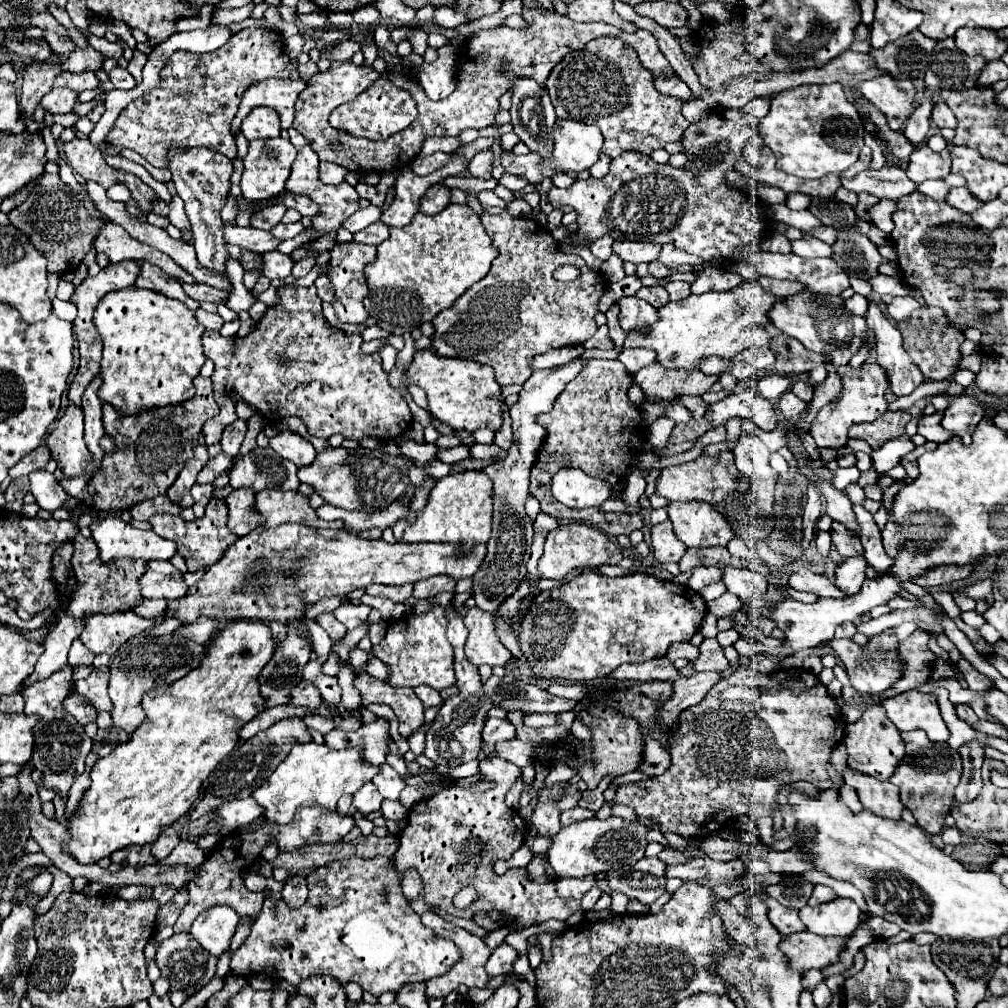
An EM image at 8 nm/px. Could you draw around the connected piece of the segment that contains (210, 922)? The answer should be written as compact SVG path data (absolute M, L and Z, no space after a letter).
M213 906L197 916L191 926L191 936L213 956L221 956L229 944L235 928L239 924L239 914L231 906Z

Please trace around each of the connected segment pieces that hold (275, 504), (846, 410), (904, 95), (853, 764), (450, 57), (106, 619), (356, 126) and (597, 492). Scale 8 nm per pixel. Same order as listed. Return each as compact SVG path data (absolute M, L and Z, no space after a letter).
M273 490L259 492L255 496L255 508L267 518L265 526L269 528L287 522L305 524L311 528L333 528L333 530L343 528L343 520L335 520L335 522L319 520L309 504L309 496L303 496L299 492L273 492Z
M867 358L859 370L855 370L851 366L841 366L841 368L837 368L837 372L841 376L843 388L841 388L837 400L829 402L825 408L821 408L817 412L817 416L813 418L811 428L809 428L809 432L815 438L819 448L843 448L849 440L847 430L853 424L873 422L889 406L889 402L885 400L885 392L889 390L889 378L887 378L885 370L877 364L875 358Z
M879 76L861 82L859 90L871 104L879 108L879 112L885 114L887 124L893 132L903 130L905 120L909 118L909 112L913 108L913 96L915 96L911 80Z
M881 706L867 708L855 724L847 724L843 742L847 746L847 766L855 772L873 776L877 780L889 780L905 756L905 746L903 746L901 734L893 726L893 722L887 720L885 708L881 708Z
M453 44L441 46L439 58L431 64L419 66L417 80L431 100L447 98L457 84L457 48Z
M117 612L113 616L93 614L85 622L81 642L95 654L115 654L129 638L141 634L153 624L155 620L141 618L135 612Z
M381 76L381 80L377 80L377 84L373 84L369 90L365 90L361 96L357 96L355 100L351 100L347 104L341 104L337 110L333 110L329 116L329 124L331 124L331 128L337 128L337 130L347 132L357 138L387 140L389 136L407 128L415 118L417 118L417 106L413 104L413 98L409 96L409 92L401 92L401 88L389 84L389 80L385 80L385 76Z
M561 468L553 476L553 496L569 508L601 506L611 496L611 484L597 480L577 468Z

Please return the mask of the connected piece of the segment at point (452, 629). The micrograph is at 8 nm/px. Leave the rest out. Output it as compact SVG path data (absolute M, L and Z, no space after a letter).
M443 592L433 598L435 604L445 608L447 616L447 638L451 646L455 648L455 676L457 676L457 688L461 690L457 696L451 696L439 710L433 728L427 732L427 742L423 754L435 762L435 766L459 766L463 762L475 760L479 756L479 750L483 746L481 730L487 720L487 712L493 708L493 702L483 694L483 686L479 682L479 672L465 660L465 640L467 640L467 628L463 620L459 618L455 606L453 606L453 592Z

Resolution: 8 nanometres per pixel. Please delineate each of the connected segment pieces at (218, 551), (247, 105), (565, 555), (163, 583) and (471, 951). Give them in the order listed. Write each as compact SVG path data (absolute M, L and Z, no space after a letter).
M215 498L207 504L205 516L197 518L193 522L185 522L181 516L155 514L149 518L149 524L157 536L175 540L177 554L181 554L185 558L189 572L197 572L201 568L213 566L217 560L221 560L225 550L237 540L237 536L233 536L233 532L229 532L229 528L227 528L227 504L223 500L215 500Z
M269 78L269 80L257 82L251 88L247 88L247 92L243 94L243 102L239 106L239 110L241 110L239 118L245 118L245 114L257 106L269 106L281 114L283 128L291 128L293 104L295 104L299 92L303 92L305 88L307 88L307 82L301 78L295 78L295 80Z
M563 524L549 532L545 542L545 554L539 560L539 572L545 578L561 580L569 570L579 566L601 566L601 564L617 564L623 558L623 550L601 530L587 524Z
M153 560L147 564L145 576L141 576L141 594L143 598L175 600L187 594L187 586L181 572L171 562Z
M427 912L427 914L423 914L421 918L423 918L423 924L429 926L429 928L433 928L437 936L453 940L453 942L457 944L457 948L461 948L461 952L463 952L463 958L461 958L445 976L438 976L433 978L433 980L427 980L427 990L425 990L427 996L429 996L429 998L445 998L449 992L457 990L459 986L467 986L467 988L487 988L489 976L487 976L487 972L485 972L485 962L487 962L489 956L491 956L491 948L489 948L479 936L475 936L475 934L463 930L463 928L457 928L457 926L453 926L453 924L449 924L449 922L445 922L445 920L439 918L437 914Z

